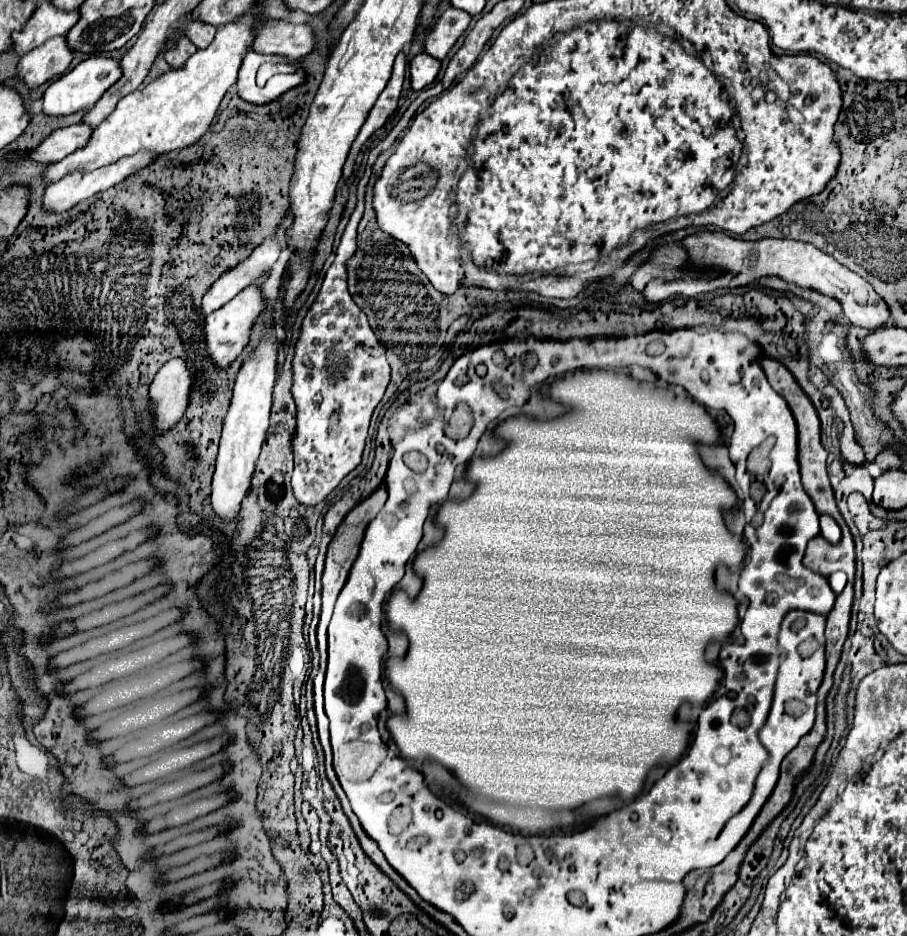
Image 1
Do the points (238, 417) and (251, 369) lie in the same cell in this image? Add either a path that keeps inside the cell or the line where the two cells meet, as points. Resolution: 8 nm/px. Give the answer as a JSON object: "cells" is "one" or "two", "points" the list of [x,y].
{"cells":"one","points":[[245,393]]}

